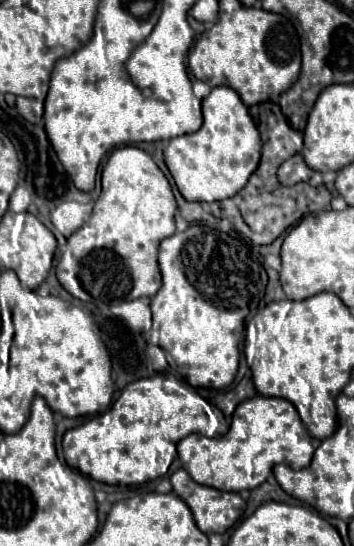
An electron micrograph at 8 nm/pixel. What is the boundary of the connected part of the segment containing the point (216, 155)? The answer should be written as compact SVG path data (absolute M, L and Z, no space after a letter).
M216 86L212 92L202 100L203 124L197 132L173 138L164 150L164 162L180 194L190 202L216 202L234 196L238 190L244 188L246 180L252 176L261 158L262 142L255 122L250 118L248 108L242 104L238 92L230 86Z

